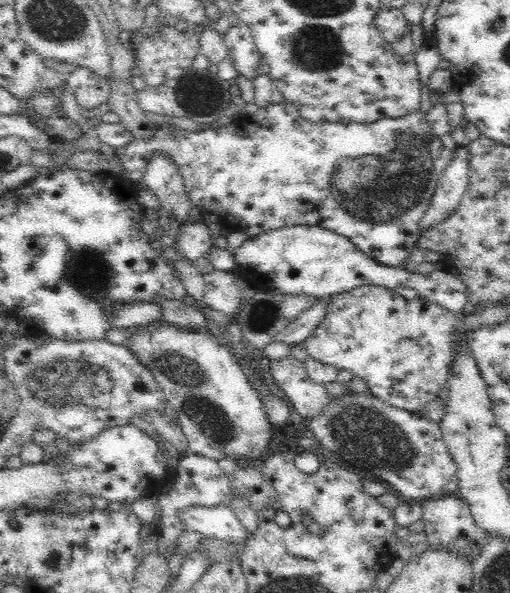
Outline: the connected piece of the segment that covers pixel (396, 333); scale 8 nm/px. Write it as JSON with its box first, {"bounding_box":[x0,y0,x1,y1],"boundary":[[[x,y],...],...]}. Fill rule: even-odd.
{"bounding_box":[303,285,470,414],"boundary":[[[364,285],[338,296],[331,297],[328,315],[322,319],[320,325],[318,325],[318,329],[314,329],[312,335],[309,335],[308,339],[306,339],[303,344],[305,345],[306,350],[308,350],[309,356],[314,357],[317,361],[320,361],[325,365],[332,365],[339,370],[348,369],[348,371],[352,371],[354,376],[366,380],[366,382],[368,382],[368,390],[370,390],[378,399],[395,408],[421,414],[428,404],[438,399],[438,393],[440,393],[442,389],[447,389],[449,387],[448,379],[450,377],[453,362],[459,357],[460,343],[464,340],[465,335],[470,332],[466,325],[466,320],[464,320],[466,315],[467,312],[452,312],[443,308],[441,305],[438,305],[436,302],[428,301],[421,296],[408,300],[401,297],[395,290],[376,285]]]}

